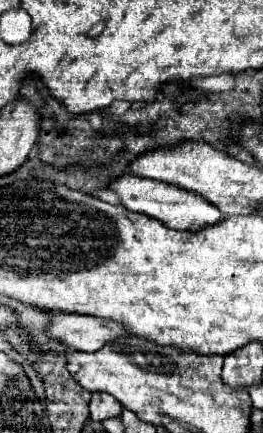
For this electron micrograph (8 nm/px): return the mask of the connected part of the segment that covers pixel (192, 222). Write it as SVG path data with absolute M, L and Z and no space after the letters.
M124 175L116 181L110 183L110 189L116 191L122 199L122 205L130 211L138 211L138 213L146 213L154 219L160 219L166 227L170 229L178 229L178 231L192 231L198 233L206 227L212 227L216 223L220 223L224 219L224 215L206 199L202 199L202 195L196 195L192 191L182 191L180 187L172 187L168 183L158 183L154 179L142 179L136 175Z

